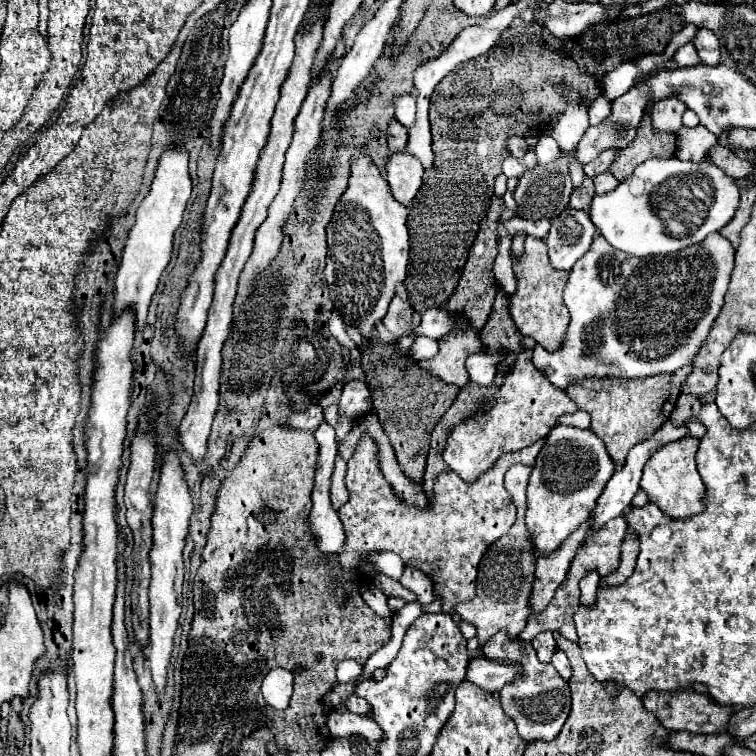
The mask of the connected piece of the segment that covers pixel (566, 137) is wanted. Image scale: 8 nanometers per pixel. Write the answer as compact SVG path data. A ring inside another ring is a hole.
M561 80L553 82L553 88L559 96L563 96L565 100L565 110L559 116L559 120L551 126L549 136L553 136L559 144L561 150L571 152L575 150L577 140L585 134L585 130L589 128L587 122L587 110L589 110L589 98L569 86L565 86Z

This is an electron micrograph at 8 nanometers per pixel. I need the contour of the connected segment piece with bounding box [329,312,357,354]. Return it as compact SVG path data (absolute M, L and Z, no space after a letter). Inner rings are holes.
M331 312L331 318L329 318L329 332L335 336L335 340L341 344L341 346L345 346L349 352L357 352L357 346L351 342L351 338L347 336L347 332L345 332L345 322L343 322L343 318L337 314L337 312Z

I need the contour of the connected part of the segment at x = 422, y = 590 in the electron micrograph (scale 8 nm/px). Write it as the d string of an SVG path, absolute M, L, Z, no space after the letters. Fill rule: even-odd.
M405 568L403 576L399 578L401 586L411 590L415 596L417 596L417 602L419 604L431 604L435 600L435 594L431 592L431 582L423 576L423 572L419 570L413 570L413 568Z

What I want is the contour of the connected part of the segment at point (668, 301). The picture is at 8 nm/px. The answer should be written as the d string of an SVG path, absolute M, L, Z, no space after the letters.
M719 232L707 236L703 244L665 254L665 256L647 256L637 258L625 252L619 252L595 236L589 252L575 264L569 272L569 282L565 288L565 306L571 314L571 324L567 338L559 352L549 354L543 346L535 344L533 348L533 366L545 374L545 378L557 386L567 388L575 378L583 376L623 376L639 378L653 374L667 374L681 368L685 362L695 358L695 352L701 348L715 314L723 306L723 296L727 292L729 276L733 270L735 250L727 238L721 238Z

